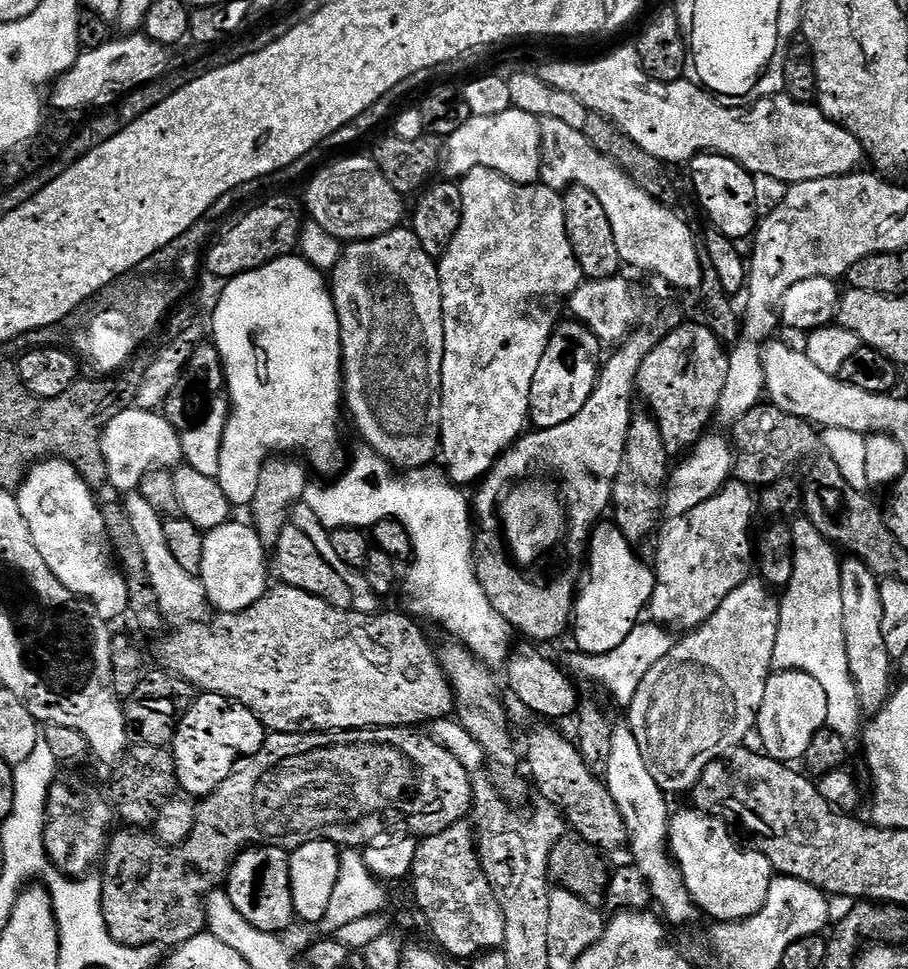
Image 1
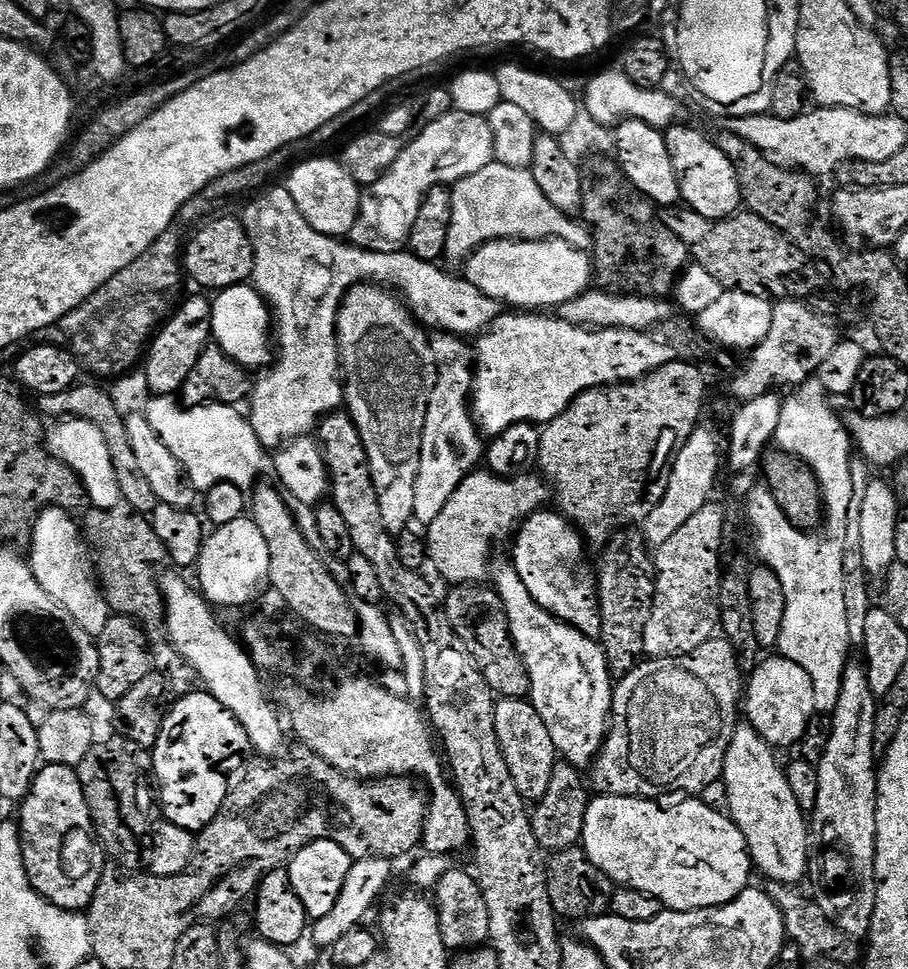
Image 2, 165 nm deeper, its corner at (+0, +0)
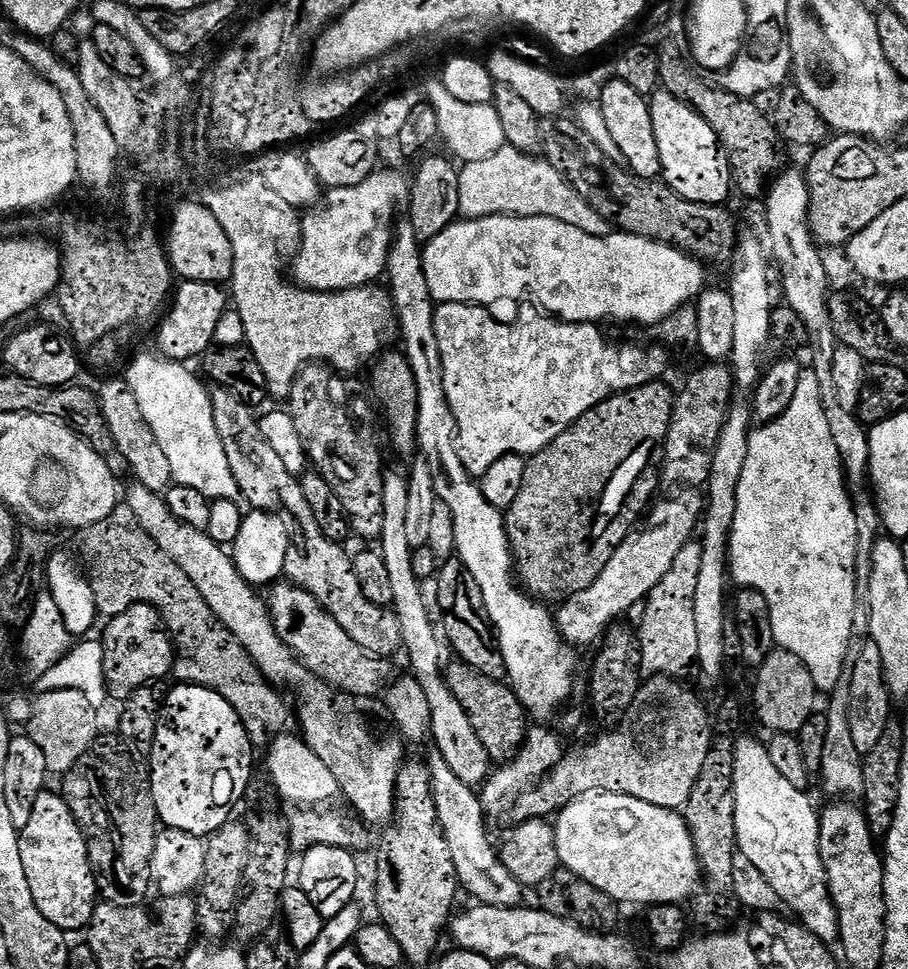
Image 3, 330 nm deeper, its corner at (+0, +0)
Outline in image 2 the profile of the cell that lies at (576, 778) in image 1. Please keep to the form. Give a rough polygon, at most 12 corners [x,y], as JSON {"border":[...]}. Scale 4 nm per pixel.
{"border":[[499,699],[495,732],[521,797],[549,790],[558,753],[531,701]]}

